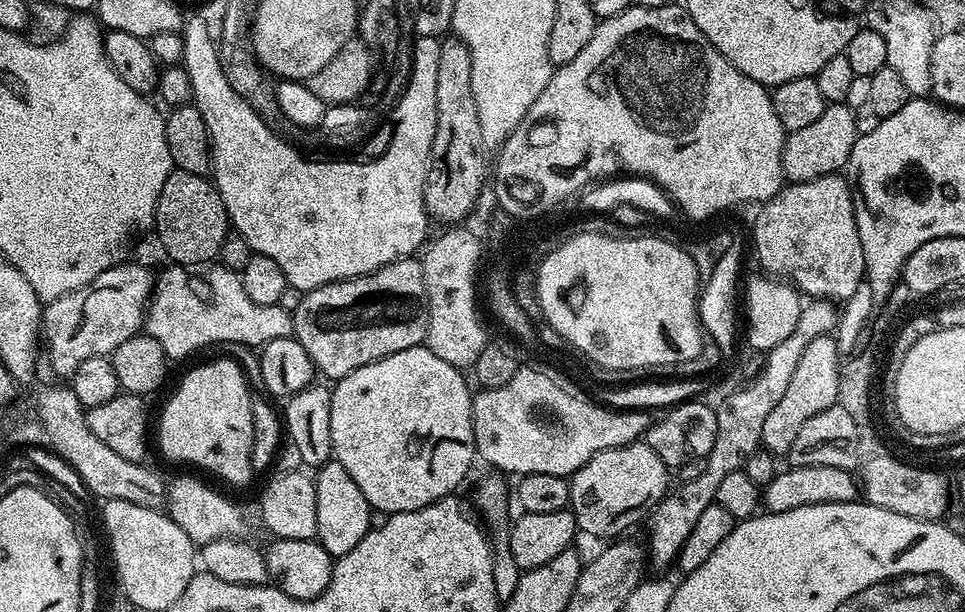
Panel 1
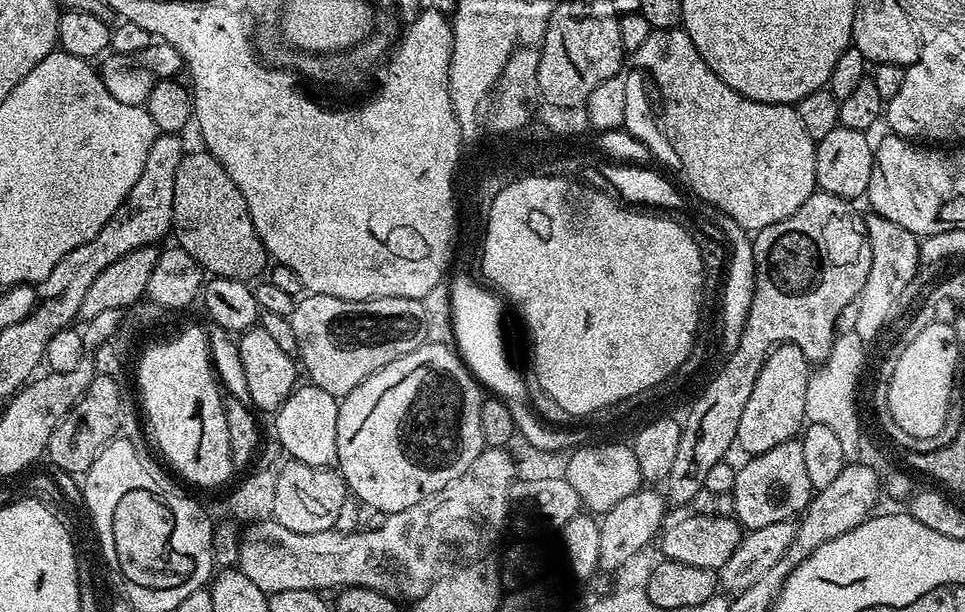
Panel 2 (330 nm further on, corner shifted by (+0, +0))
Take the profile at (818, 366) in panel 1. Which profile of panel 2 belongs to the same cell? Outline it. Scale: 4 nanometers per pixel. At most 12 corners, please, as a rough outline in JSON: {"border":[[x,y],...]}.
{"border":[[799,439],[737,467],[735,518],[799,517],[814,495]]}

